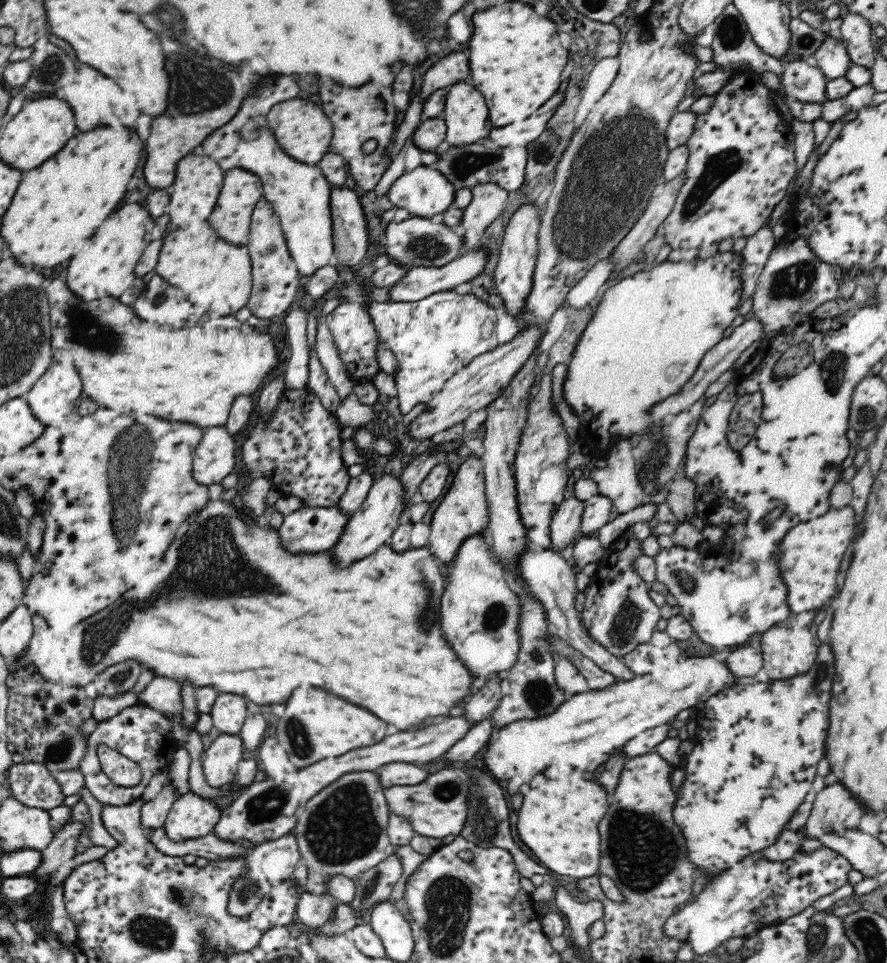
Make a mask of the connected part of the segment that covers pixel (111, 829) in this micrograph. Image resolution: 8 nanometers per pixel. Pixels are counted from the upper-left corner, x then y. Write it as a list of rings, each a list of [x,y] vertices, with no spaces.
[[[141,799],[127,805],[112,806],[101,802],[100,818],[104,828],[112,838],[116,838],[124,849],[148,850],[152,844],[142,828],[140,810]]]

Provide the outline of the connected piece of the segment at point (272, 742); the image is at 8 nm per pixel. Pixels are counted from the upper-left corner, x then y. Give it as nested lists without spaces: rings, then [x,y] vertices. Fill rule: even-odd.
[[[276,738],[263,739],[258,747],[258,758],[260,758],[258,766],[265,772],[268,780],[281,782],[289,772],[296,769]]]

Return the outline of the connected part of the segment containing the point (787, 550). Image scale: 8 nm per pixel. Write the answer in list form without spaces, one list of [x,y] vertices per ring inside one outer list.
[[[850,505],[843,508],[830,508],[824,516],[814,518],[810,522],[798,523],[788,530],[780,544],[778,572],[786,585],[786,602],[792,614],[800,614],[806,610],[821,610],[834,600],[836,578],[840,570],[840,562],[854,538],[854,510]]]

